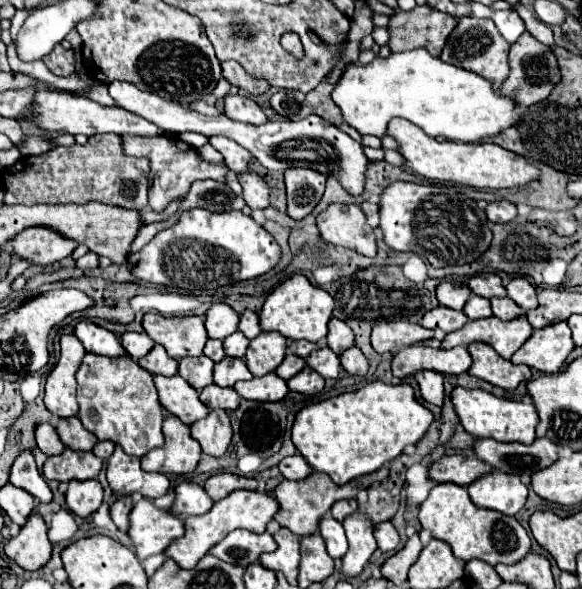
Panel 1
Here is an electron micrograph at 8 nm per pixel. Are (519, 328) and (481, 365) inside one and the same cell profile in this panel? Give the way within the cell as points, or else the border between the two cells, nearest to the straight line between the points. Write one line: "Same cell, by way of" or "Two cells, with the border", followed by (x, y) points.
Two cells, with the border (467, 347), (470, 344), (473, 344), (474, 342), (483, 342), (484, 344), (491, 346), (502, 358), (510, 360)

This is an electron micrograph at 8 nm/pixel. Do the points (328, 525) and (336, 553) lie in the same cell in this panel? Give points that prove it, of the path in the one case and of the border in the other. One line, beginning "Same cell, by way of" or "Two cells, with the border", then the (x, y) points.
Same cell, by way of (341, 545)

